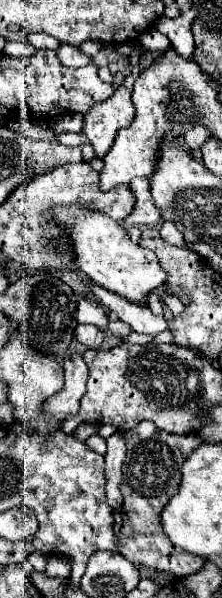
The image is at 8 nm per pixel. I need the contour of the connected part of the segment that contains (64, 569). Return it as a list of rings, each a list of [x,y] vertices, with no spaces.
[[[55,555],[49,559],[47,569],[45,569],[47,577],[69,577],[71,575],[71,561],[63,555]]]

